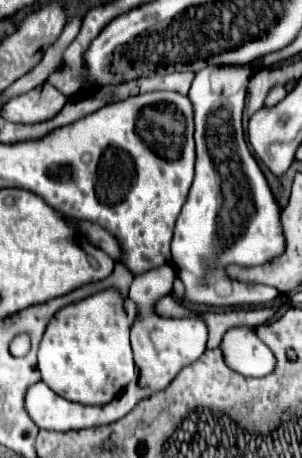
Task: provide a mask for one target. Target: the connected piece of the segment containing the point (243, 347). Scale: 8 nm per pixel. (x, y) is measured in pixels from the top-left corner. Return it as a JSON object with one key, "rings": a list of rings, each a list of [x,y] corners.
{"rings":[[[236,327],[224,335],[220,344],[225,363],[250,377],[264,377],[274,370],[272,351],[257,337],[254,327]]]}

